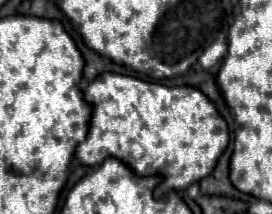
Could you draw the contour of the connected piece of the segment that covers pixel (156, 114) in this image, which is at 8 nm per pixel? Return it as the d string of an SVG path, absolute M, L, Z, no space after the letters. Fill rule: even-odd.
M100 74L84 90L84 100L92 106L92 118L88 126L86 140L76 148L76 158L84 166L98 166L106 158L118 158L124 162L136 176L160 176L162 180L154 188L154 198L160 198L166 192L186 190L190 184L206 178L220 154L228 144L228 126L218 116L214 104L196 88L190 86L162 86L154 82L144 82L140 78L124 74Z

